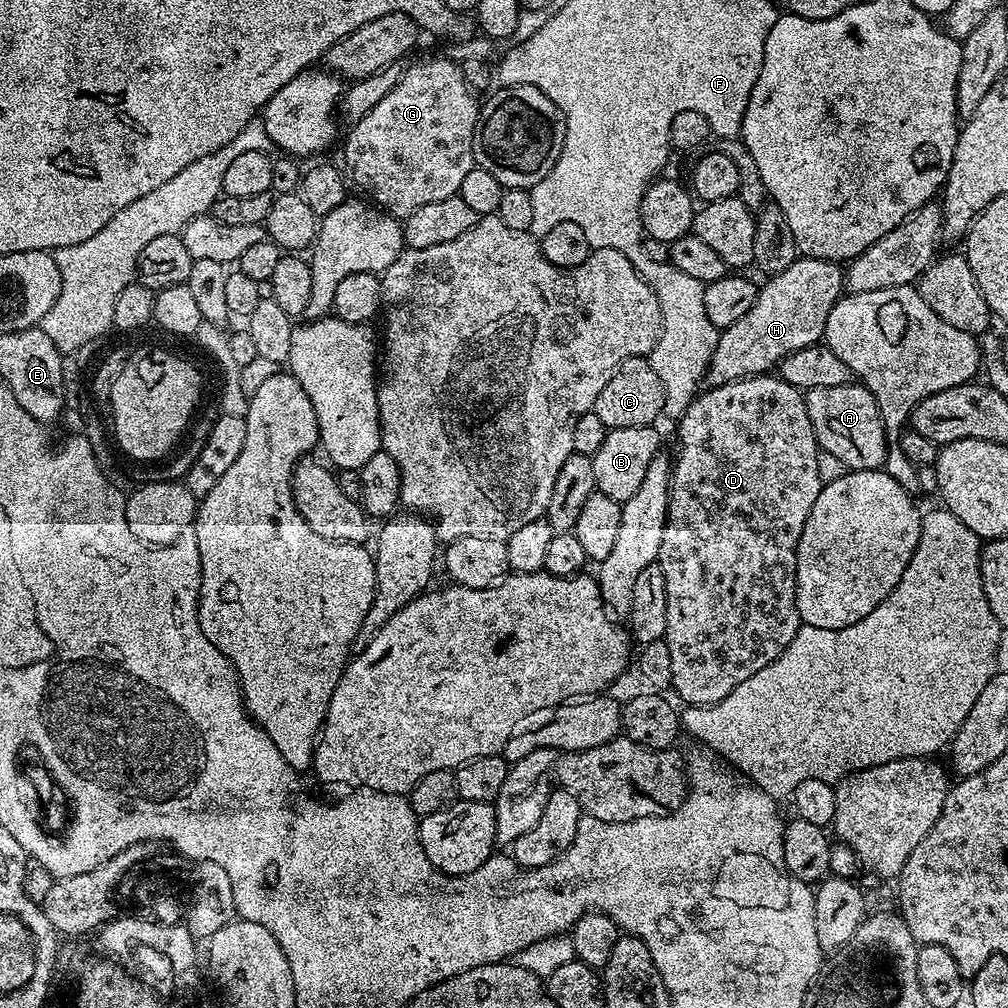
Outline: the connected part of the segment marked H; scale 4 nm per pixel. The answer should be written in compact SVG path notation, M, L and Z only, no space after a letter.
M797 258L790 266L786 266L786 270L777 276L768 276L765 281L765 284L759 285L754 306L750 306L750 310L746 310L738 322L721 331L708 367L706 380L709 385L729 384L731 380L771 373L780 360L794 354L794 350L821 343L826 330L826 318L830 318L830 310L845 291L844 268L835 260Z

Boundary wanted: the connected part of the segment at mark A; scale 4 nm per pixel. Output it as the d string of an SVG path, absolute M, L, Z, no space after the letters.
M859 382L809 388L806 399L810 426L814 426L820 451L834 454L841 466L854 472L883 469L889 442L884 433L878 402L868 388Z

